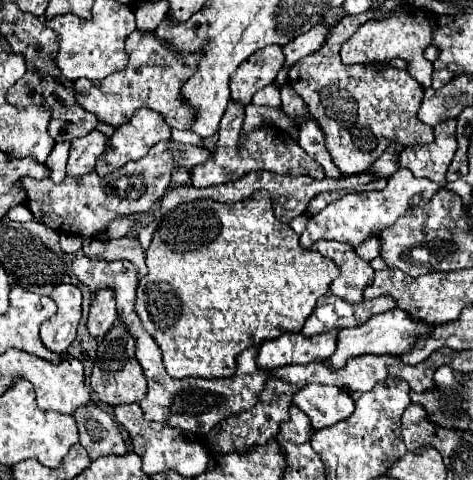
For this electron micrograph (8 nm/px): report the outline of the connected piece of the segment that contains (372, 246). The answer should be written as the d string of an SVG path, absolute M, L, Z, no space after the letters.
M371 236L371 238L369 238L369 240L365 240L359 248L355 248L355 252L357 252L363 260L371 262L373 258L377 258L377 256L379 256L379 238Z

